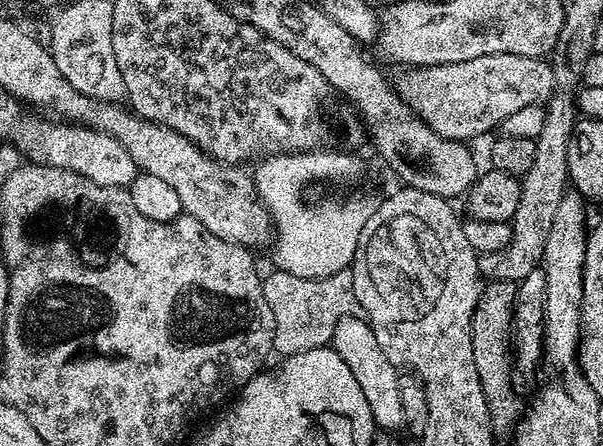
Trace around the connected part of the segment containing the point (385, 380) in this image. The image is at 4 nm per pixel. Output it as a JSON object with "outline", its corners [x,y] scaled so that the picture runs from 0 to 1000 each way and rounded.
{"outline":[[[574,709],[556,731],[549,778],[569,803],[577,827],[589,839],[602,886],[609,892],[624,957],[632,964],[658,964],[670,953],[668,892],[662,892],[662,825],[635,794],[635,776],[622,767],[622,749],[612,738],[612,720],[592,709]]]}

